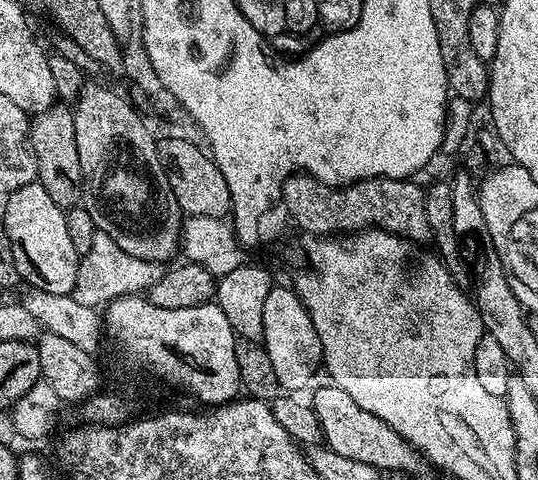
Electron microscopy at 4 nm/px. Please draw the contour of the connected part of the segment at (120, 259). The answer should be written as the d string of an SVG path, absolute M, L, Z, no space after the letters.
M95 231L92 247L88 250L88 254L81 256L78 261L76 286L72 295L76 302L96 308L103 302L113 300L116 296L145 293L156 282L160 282L163 271L163 265L159 261L132 258L132 254L126 254L124 250L120 250L120 246L116 246L116 242L108 238L108 234Z

